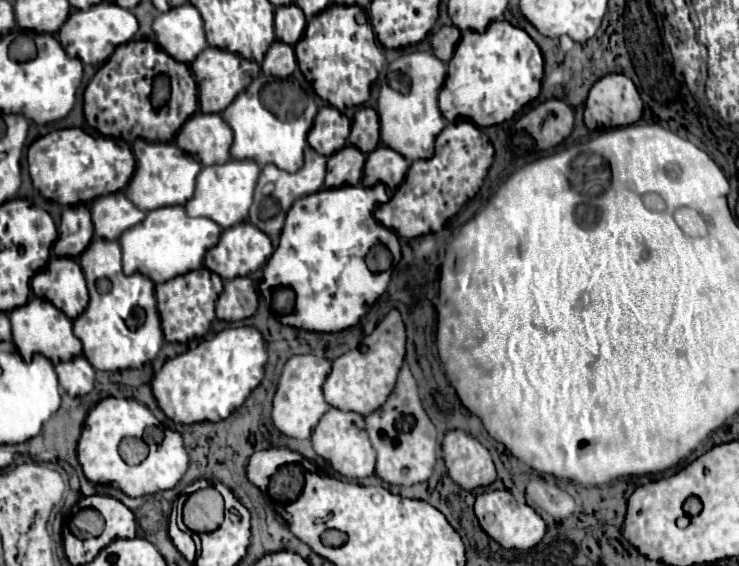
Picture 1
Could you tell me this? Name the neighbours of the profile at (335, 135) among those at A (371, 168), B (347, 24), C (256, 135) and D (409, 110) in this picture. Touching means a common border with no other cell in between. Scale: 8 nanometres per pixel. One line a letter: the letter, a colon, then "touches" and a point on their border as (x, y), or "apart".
A: apart
B: touches (333, 106)
C: touches (311, 126)
D: apart

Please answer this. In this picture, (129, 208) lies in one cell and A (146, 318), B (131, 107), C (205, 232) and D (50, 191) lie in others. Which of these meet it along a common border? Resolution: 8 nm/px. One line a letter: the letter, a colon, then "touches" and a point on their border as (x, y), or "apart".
A: touches (105, 238)
B: apart
C: touches (132, 226)
D: touches (105, 194)

